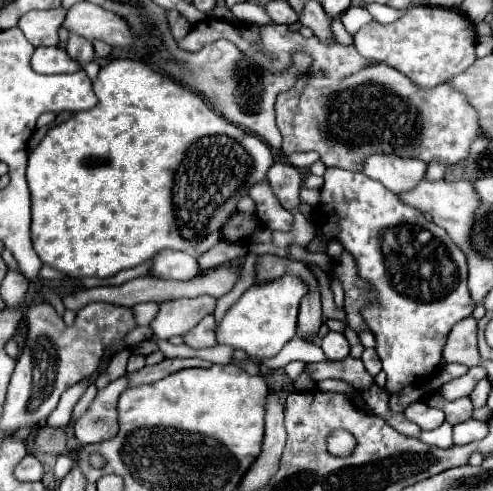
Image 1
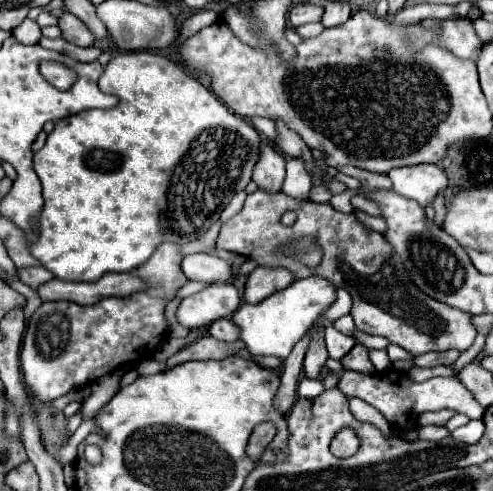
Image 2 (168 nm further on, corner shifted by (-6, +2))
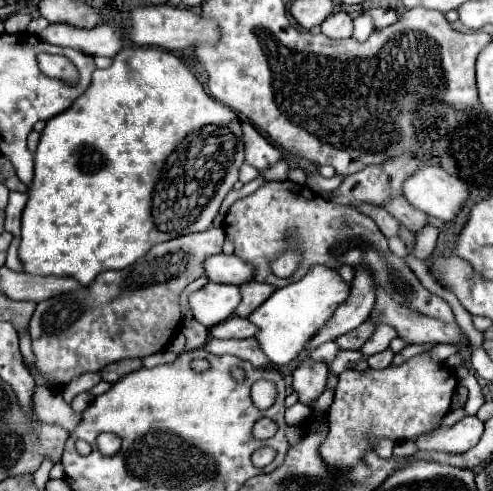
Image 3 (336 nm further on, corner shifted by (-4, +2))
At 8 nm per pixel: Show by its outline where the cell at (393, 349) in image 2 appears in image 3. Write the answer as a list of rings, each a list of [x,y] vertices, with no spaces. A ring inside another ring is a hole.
[[[437,344],[429,350],[431,358],[439,361],[444,361],[458,352],[459,348],[452,344]]]

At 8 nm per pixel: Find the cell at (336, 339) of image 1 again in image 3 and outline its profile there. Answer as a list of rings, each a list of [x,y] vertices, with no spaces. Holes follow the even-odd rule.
[[[329,341],[329,343],[321,343],[319,347],[311,349],[307,357],[309,357],[309,359],[313,359],[313,361],[323,361],[323,363],[327,363],[327,365],[329,365],[329,363],[335,359],[337,351],[339,351],[339,347],[335,345],[335,341]]]

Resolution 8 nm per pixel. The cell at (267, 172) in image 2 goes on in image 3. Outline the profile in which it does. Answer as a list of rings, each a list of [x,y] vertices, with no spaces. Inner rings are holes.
[[[243,123],[243,141],[245,141],[245,161],[257,167],[259,171],[275,165],[281,159],[281,151],[271,145],[251,123]]]

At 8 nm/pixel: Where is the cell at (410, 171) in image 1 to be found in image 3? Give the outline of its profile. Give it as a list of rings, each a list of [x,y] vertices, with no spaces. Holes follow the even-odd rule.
[[[425,165],[405,181],[403,195],[413,207],[427,215],[443,223],[453,223],[469,199],[469,189],[467,183],[441,167]]]

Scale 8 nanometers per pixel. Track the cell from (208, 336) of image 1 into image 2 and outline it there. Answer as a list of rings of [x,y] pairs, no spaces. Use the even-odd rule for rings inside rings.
[[[217,319],[217,321],[211,323],[211,327],[209,327],[209,335],[215,337],[215,339],[219,339],[219,341],[233,343],[233,341],[237,341],[239,331],[237,331],[237,327],[235,327],[229,319]]]

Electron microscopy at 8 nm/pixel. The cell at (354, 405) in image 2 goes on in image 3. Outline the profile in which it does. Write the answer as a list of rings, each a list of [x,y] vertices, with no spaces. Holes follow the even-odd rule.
[[[381,439],[381,441],[373,443],[373,445],[375,445],[375,453],[377,453],[381,459],[387,459],[387,457],[391,457],[395,443],[389,441],[389,439]]]

